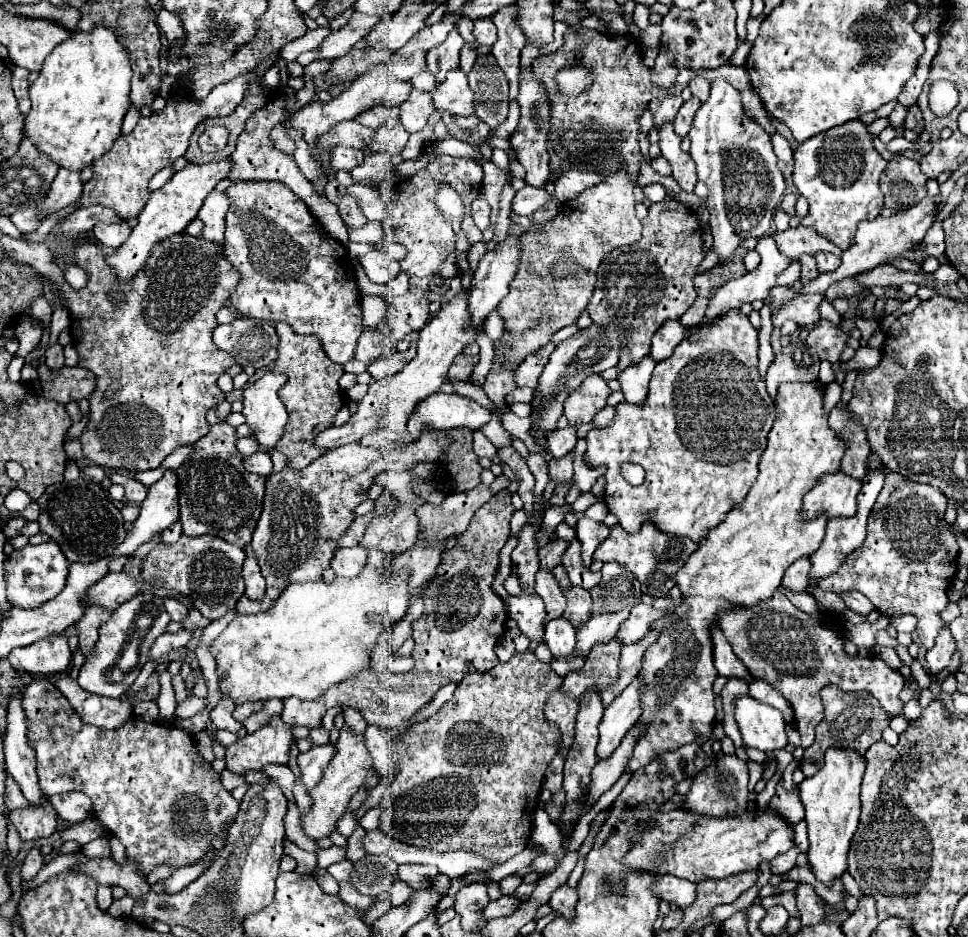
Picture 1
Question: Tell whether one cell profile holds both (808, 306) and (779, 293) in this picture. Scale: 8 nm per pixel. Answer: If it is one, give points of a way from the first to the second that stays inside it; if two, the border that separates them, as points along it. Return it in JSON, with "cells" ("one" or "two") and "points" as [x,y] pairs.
{"cells":"two","points":[[772,311],[777,311],[778,309],[780,309],[781,306],[784,306],[784,303],[787,303],[788,301],[795,299],[795,296],[797,294]]}

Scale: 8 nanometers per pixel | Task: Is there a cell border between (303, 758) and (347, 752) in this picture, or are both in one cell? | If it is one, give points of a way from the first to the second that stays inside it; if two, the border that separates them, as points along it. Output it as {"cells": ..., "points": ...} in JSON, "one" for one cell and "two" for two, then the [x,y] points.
{"cells":"two","points":[[308,790],[315,787],[322,778],[325,768],[334,758],[335,745]]}

